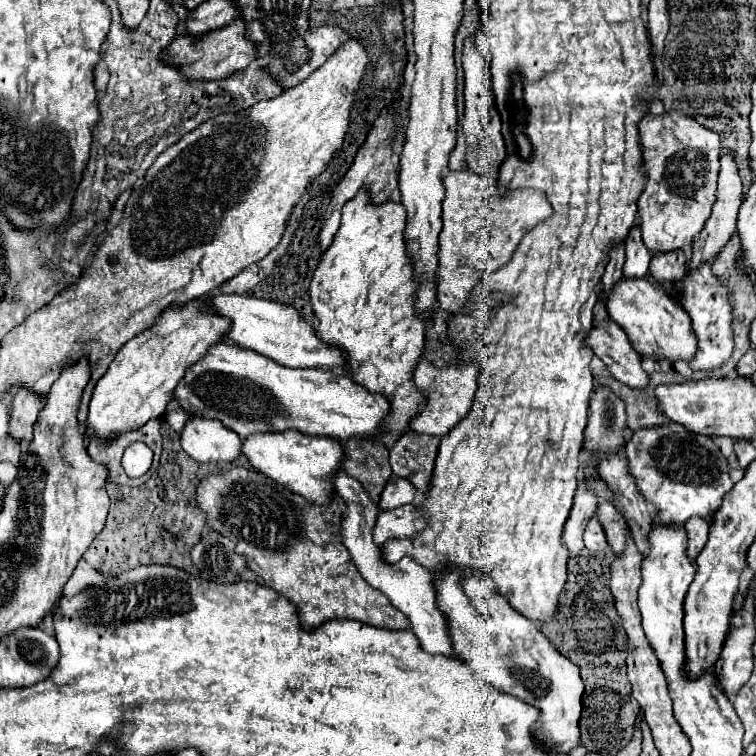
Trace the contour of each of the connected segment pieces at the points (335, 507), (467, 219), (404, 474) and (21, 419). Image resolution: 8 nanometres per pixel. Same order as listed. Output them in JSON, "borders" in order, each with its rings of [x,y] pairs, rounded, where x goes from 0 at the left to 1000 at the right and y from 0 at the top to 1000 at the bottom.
{"borders":[[[[303,619],[292,627],[276,627],[263,638],[261,656],[258,656],[263,672],[274,680],[274,696],[303,714],[311,717],[311,733],[327,738],[327,749],[348,767],[348,775],[364,780],[369,788],[377,788],[390,799],[396,810],[398,831],[411,836],[440,817],[459,817],[472,820],[488,828],[512,831],[512,833],[538,833],[541,820],[533,810],[517,802],[512,788],[507,788],[501,780],[491,778],[480,762],[475,762],[464,733],[451,720],[448,706],[448,690],[451,690],[451,675],[456,672],[454,661],[446,653],[438,653],[438,667],[414,667],[403,661],[396,653],[382,651],[364,635],[329,622],[329,619]]],[[[604,225],[604,228],[591,228],[602,233],[586,233],[586,246],[589,246],[589,265],[586,265],[586,304],[581,310],[581,402],[591,413],[607,413],[626,378],[644,362],[649,354],[663,354],[671,349],[687,325],[689,315],[708,302],[713,294],[729,286],[729,270],[724,270],[724,262],[713,251],[679,251],[673,257],[660,254],[657,238],[626,230],[620,225]]],[[[536,571],[525,582],[525,587],[517,593],[515,611],[517,611],[520,627],[541,635],[549,643],[549,648],[552,648],[549,664],[557,664],[567,646],[581,582],[583,579],[578,579],[578,577]]],[[[22,513],[15,532],[15,545],[12,545],[12,577],[20,585],[25,587],[41,585],[44,561],[54,540],[57,540],[57,529],[46,519]]]]}

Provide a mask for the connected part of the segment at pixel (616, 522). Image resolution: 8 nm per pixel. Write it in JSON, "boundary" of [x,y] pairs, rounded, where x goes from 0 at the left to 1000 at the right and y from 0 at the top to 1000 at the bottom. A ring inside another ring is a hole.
{"boundary":[[[792,661],[787,685],[798,693],[798,701],[803,704],[803,717],[811,725],[811,730],[821,733],[829,720],[829,704],[832,704],[832,696],[829,696],[824,680],[808,664]]]}

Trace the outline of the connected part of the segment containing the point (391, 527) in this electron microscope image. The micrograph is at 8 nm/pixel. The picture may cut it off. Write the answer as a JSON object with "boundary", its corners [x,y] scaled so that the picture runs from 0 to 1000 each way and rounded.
{"boundary":[[[549,667],[507,675],[501,677],[501,688],[496,693],[496,720],[509,720],[515,712],[541,712],[560,698],[562,685],[554,675],[549,675]]]}

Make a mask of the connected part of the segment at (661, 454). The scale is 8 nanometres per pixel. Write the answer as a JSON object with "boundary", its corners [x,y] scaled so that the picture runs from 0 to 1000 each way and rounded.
{"boundary":[[[896,561],[843,569],[835,577],[835,582],[829,585],[827,601],[832,608],[832,624],[840,630],[845,651],[866,669],[872,688],[880,693],[903,696],[914,683],[943,685],[943,680],[951,675],[951,669],[956,664],[956,656],[970,646],[970,638],[964,632],[962,606],[943,587],[943,582],[935,577],[927,577],[927,574],[909,571],[903,563],[896,563]]]}

